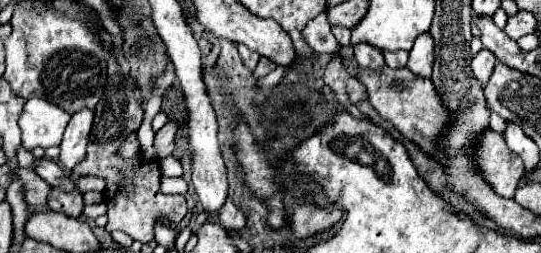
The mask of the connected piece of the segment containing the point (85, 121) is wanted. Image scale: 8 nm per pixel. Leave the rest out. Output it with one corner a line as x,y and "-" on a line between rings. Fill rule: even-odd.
86,107
72,115
64,133
64,141
60,145
62,169
72,171
86,157
86,143
88,143
88,135
92,129
92,119
94,119
94,111

